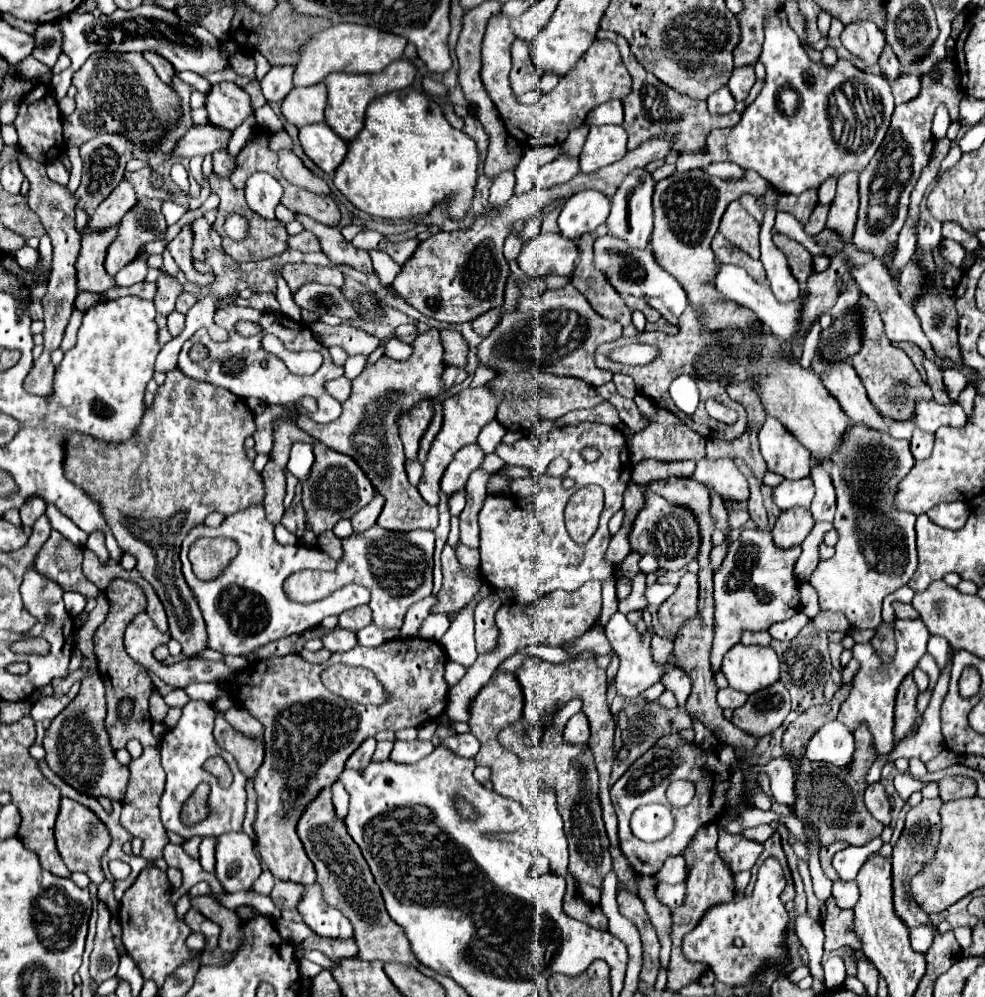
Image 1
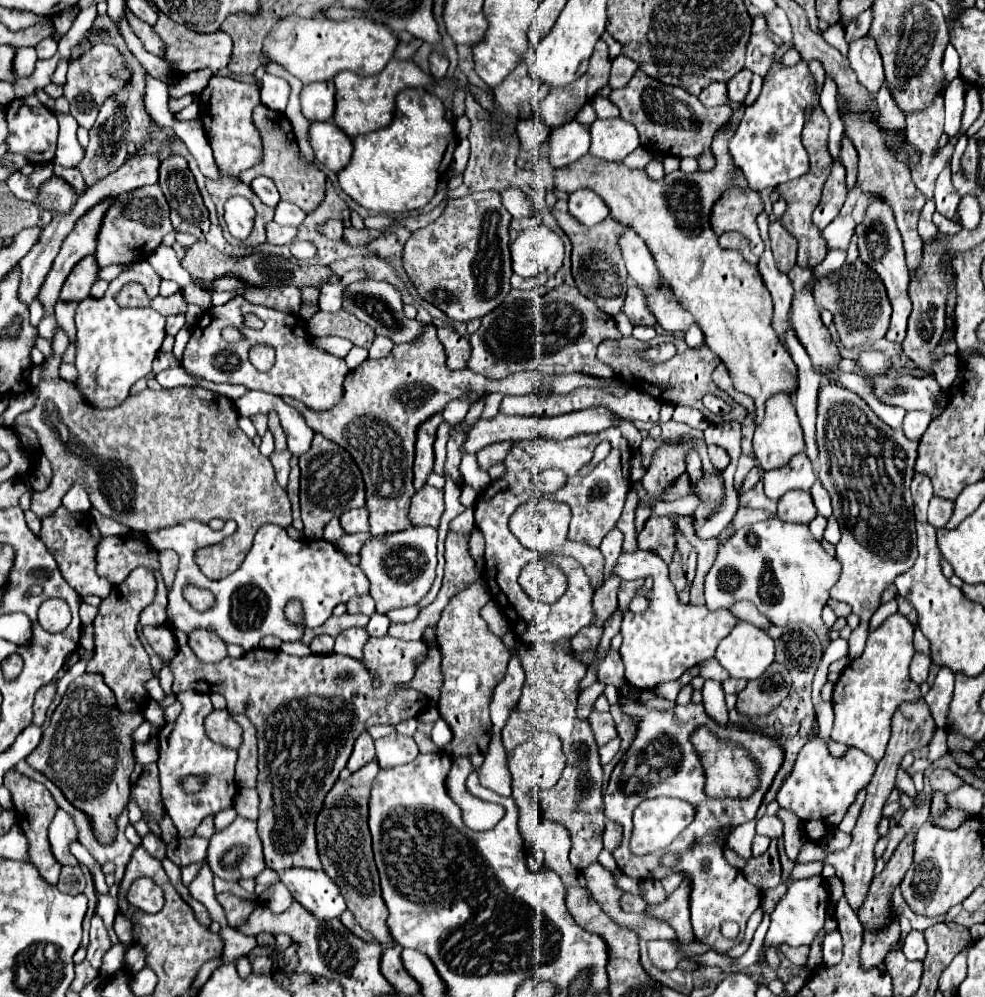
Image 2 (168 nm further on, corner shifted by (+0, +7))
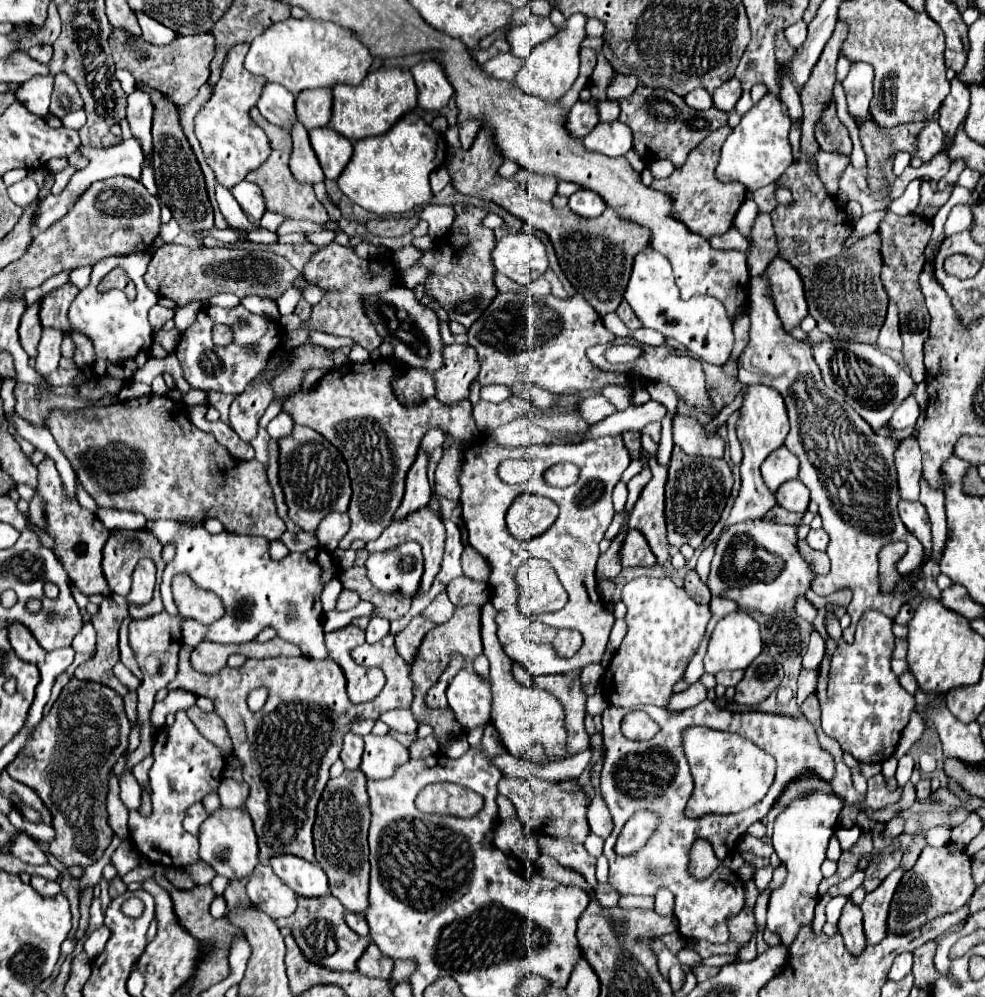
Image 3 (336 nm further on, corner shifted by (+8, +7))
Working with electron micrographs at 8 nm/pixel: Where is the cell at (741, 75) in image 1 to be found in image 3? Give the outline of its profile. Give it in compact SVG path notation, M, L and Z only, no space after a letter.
M733 77L731 81L725 81L719 89L715 89L715 93L713 93L713 105L717 109L729 113L735 107L735 103L739 101L739 97L741 97L741 83Z

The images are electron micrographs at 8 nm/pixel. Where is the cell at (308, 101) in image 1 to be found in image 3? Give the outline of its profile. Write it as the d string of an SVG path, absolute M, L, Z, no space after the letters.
M329 87L321 89L309 89L297 95L297 111L299 121L305 125L305 129L315 127L327 127L333 113L333 95Z

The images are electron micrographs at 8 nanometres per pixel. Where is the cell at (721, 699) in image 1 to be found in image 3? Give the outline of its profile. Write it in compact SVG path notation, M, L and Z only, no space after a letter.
M719 671L715 679L723 687L735 687L743 679L743 671Z

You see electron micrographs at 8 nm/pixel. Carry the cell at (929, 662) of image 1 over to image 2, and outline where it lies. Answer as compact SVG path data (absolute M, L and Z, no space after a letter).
M915 627L915 639L913 639L913 645L915 645L915 651L925 653L925 655L931 655L929 641L927 641L927 637L921 633L921 629L919 629L919 627Z

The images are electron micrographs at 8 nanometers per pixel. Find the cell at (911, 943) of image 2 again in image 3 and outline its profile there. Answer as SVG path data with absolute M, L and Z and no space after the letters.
M901 953L895 957L889 973L887 973L887 979L889 981L901 981L905 975L911 973L911 965L913 965L913 955L911 953Z

